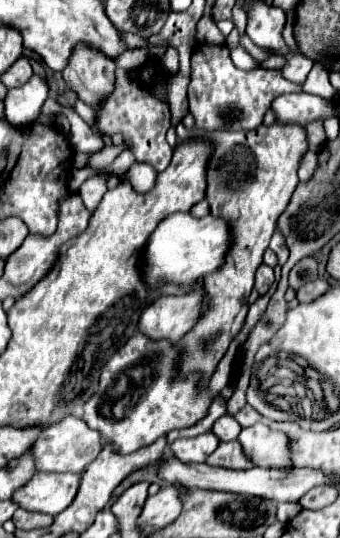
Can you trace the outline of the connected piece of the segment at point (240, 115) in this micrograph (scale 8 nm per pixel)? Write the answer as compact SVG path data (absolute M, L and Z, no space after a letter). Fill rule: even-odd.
M204 45L198 47L192 53L192 71L190 83L188 87L188 110L196 119L196 127L204 129L204 131L244 131L244 129L254 129L258 125L262 125L262 119L266 115L266 111L270 109L272 101L278 95L286 95L286 93L294 93L294 91L302 91L300 85L286 81L280 71L272 71L272 69L252 69L252 71L242 71L238 67L234 67L232 59L230 59L230 51L226 45Z

